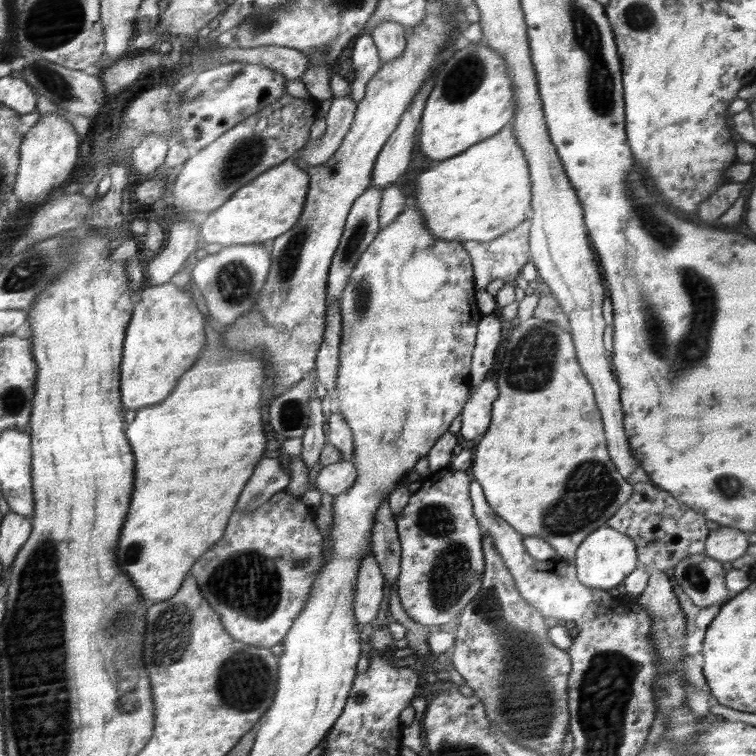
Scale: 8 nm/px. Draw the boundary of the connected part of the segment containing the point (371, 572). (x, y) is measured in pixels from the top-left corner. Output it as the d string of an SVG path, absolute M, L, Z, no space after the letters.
M372 552L360 562L358 578L356 578L356 620L360 624L368 624L378 616L380 604L384 600L384 576L378 568L378 562Z

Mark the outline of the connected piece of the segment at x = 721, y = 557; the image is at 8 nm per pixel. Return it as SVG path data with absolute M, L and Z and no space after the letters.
M720 525L720 528L712 530L705 540L705 553L728 566L746 552L750 545L748 537L748 533Z

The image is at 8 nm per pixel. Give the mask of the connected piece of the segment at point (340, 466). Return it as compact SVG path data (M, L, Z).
M344 460L323 467L316 476L316 488L333 497L350 490L358 478L358 468L352 460Z

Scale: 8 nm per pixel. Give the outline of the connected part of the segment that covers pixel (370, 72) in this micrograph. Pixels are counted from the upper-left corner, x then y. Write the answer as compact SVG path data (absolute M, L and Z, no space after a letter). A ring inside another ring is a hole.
M371 34L359 36L352 50L355 80L351 84L351 96L356 105L364 98L367 82L380 70L378 48L371 37Z

